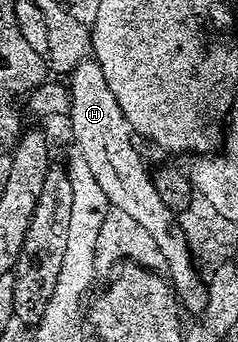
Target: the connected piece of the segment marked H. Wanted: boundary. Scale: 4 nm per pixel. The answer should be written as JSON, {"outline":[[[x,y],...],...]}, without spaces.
{"outline":[[[88,57],[75,65],[67,76],[69,89],[69,114],[67,122],[73,130],[73,143],[76,154],[87,161],[95,181],[99,181],[99,189],[107,193],[110,208],[129,214],[159,245],[159,253],[163,253],[164,274],[167,276],[178,304],[193,317],[200,317],[207,309],[206,280],[197,272],[198,264],[194,254],[180,229],[175,213],[163,205],[158,191],[153,184],[150,168],[145,168],[141,160],[141,151],[133,144],[135,132],[129,126],[127,117],[123,117],[123,109],[119,109],[119,101],[115,101],[115,93],[107,89],[107,77],[103,77],[103,69],[99,69],[97,60]]]}

